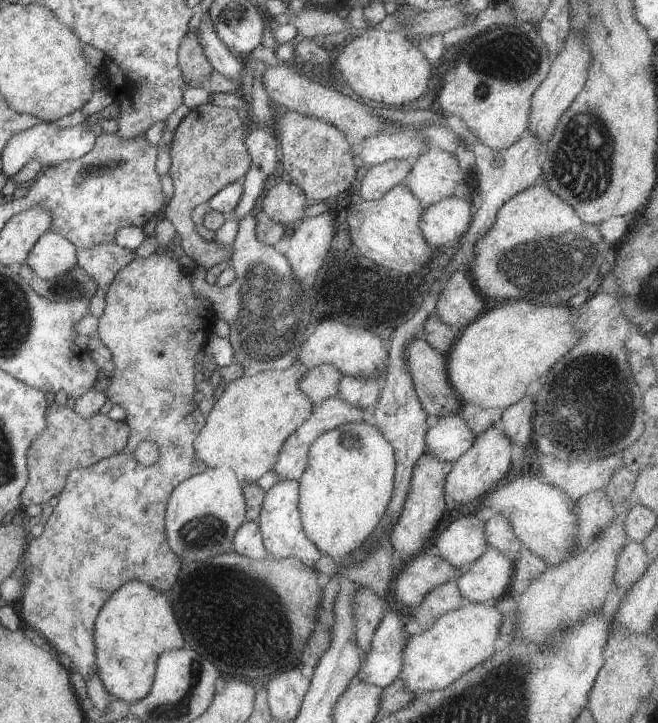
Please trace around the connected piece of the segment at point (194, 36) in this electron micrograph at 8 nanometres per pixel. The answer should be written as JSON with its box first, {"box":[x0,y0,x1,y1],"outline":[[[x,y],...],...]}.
{"box":[178,32,215,87],"outline":[[[188,32],[178,49],[178,66],[182,71],[186,87],[202,87],[215,68],[204,56],[203,45],[198,33]]]}

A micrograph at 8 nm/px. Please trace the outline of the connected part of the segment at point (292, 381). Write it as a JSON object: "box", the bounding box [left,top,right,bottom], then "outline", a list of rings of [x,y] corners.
{"box":[190,362,344,484],"outline":[[[297,362],[290,368],[247,374],[223,385],[212,412],[190,444],[192,456],[207,468],[228,467],[243,484],[256,483],[273,470],[286,439],[312,416],[313,407],[336,397],[344,374],[332,364],[307,369]]]}

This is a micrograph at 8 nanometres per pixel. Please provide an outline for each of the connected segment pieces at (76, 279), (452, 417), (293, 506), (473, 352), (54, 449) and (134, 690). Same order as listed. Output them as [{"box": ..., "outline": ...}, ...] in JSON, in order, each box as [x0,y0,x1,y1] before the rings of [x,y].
[{"box":[28,264,98,303],"outline":[[[78,264],[70,272],[66,272],[64,276],[58,276],[52,280],[44,280],[34,276],[28,283],[34,292],[58,303],[68,302],[68,300],[76,298],[91,299],[94,292],[98,290],[94,284],[94,278]]]},{"box":[426,413,476,462],"outline":[[[457,413],[439,416],[426,433],[426,446],[438,460],[454,462],[474,444],[476,434]]]},{"box":[256,480,322,568],"outline":[[[280,480],[265,492],[263,498],[262,510],[260,516],[256,518],[256,522],[260,527],[261,535],[263,536],[264,548],[270,553],[271,559],[297,558],[308,567],[316,568],[318,560],[322,558],[322,552],[308,540],[308,536],[304,532],[302,517],[299,511],[299,482],[296,480]]]},{"box":[446,300,580,411],"outline":[[[508,300],[498,308],[481,313],[472,324],[459,332],[450,354],[446,357],[448,382],[463,404],[505,411],[524,396],[534,393],[542,384],[542,376],[546,376],[550,368],[579,342],[580,332],[576,332],[570,324],[568,305],[537,305],[526,300]]]},{"box":[21,405,130,505],"outline":[[[68,405],[47,406],[46,428],[42,436],[36,436],[27,456],[29,481],[21,493],[21,505],[40,505],[60,496],[66,486],[68,473],[74,468],[88,468],[99,460],[109,459],[121,453],[130,438],[130,427],[126,421],[112,420],[108,415],[95,414],[82,418]]]},{"box":[94,582,184,703],"outline":[[[142,582],[118,588],[100,609],[94,629],[96,666],[104,688],[113,698],[135,703],[148,696],[157,660],[166,650],[184,649],[184,638],[176,614],[164,591]]]}]

